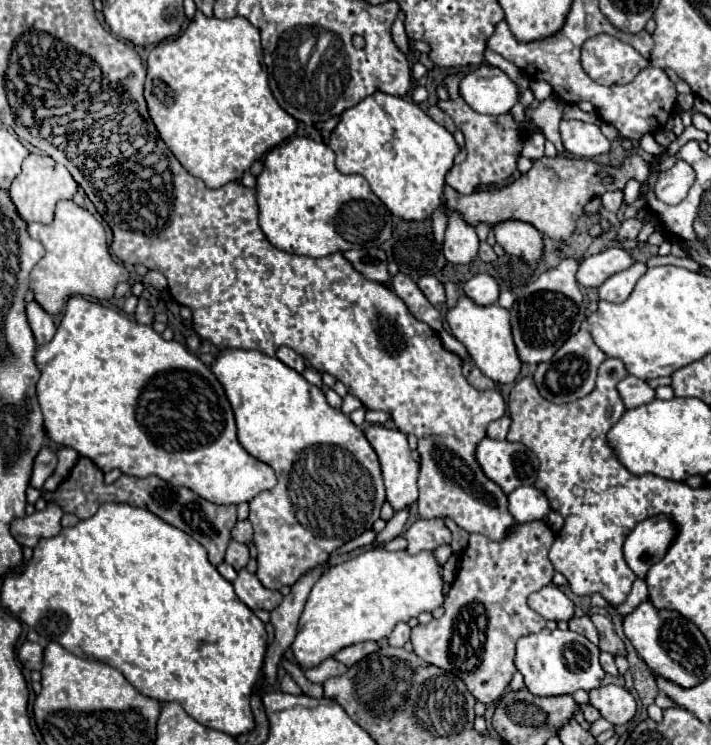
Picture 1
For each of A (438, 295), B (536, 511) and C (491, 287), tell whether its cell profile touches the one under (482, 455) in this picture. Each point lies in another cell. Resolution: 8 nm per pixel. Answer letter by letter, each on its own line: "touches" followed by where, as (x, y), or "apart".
A: apart
B: touches (520, 486)
C: apart

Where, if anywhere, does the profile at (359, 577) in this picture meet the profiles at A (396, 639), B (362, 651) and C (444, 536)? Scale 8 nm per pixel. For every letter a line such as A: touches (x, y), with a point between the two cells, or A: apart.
A: touches (393, 628)
B: touches (355, 643)
C: touches (418, 552)

